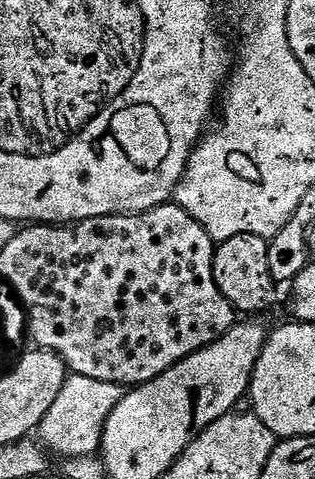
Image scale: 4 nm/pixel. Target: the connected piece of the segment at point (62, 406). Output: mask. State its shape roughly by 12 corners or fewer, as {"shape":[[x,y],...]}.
{"shape":[[67,374],[36,435],[66,459],[97,456],[119,383]]}

